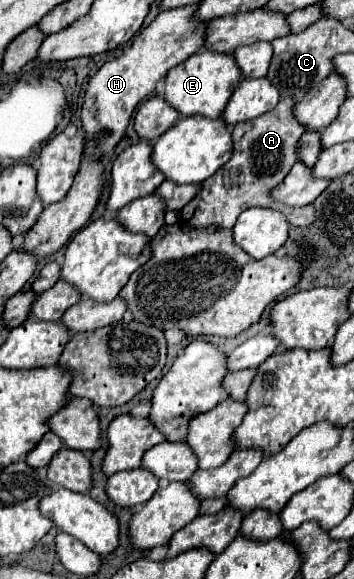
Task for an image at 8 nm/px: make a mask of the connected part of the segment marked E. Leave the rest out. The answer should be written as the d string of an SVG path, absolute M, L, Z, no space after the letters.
M200 50L168 72L164 98L170 102L170 106L182 112L182 116L202 114L208 118L218 118L222 116L232 92L240 84L240 78L242 78L242 72L234 60L234 54Z

